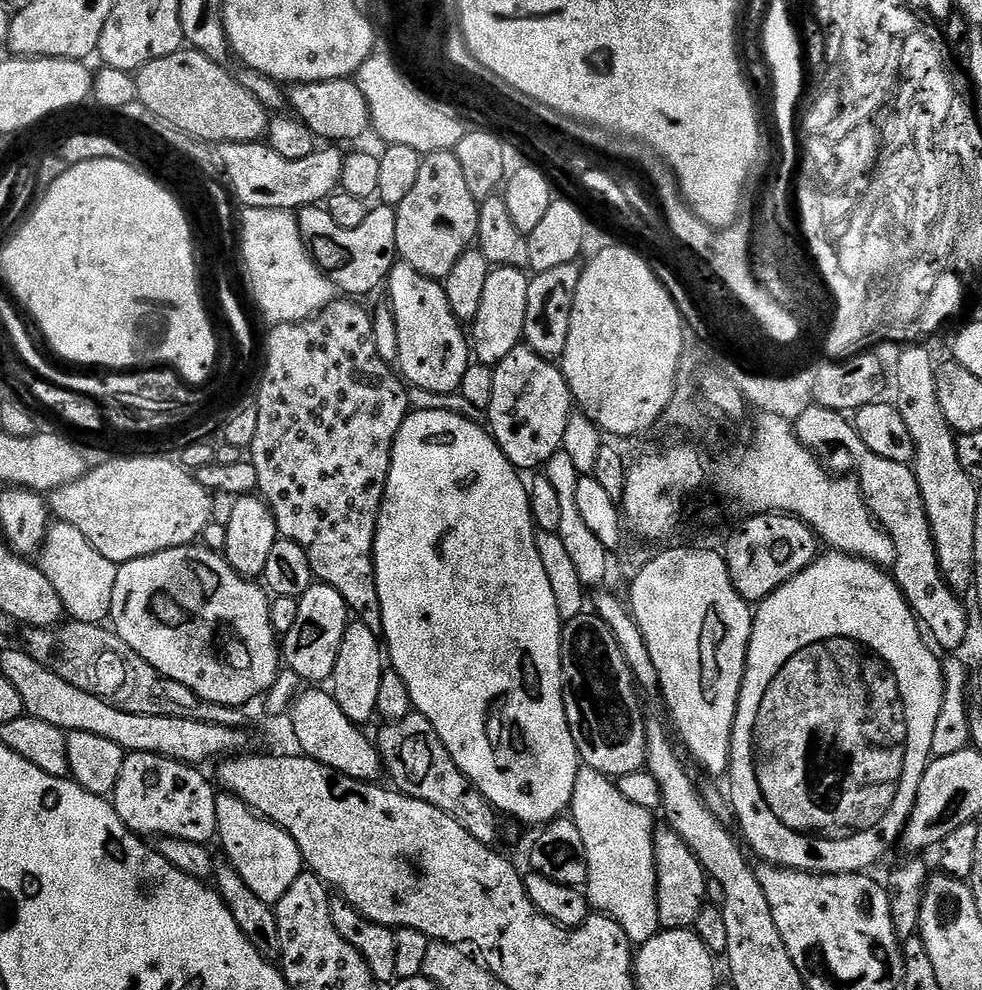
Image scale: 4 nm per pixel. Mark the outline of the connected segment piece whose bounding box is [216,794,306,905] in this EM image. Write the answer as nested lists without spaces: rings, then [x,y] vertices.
[[[220,794],[216,797],[216,830],[218,841],[224,847],[227,863],[242,874],[246,886],[262,898],[262,902],[275,905],[277,900],[294,886],[294,882],[305,871],[306,865],[294,838],[286,830],[252,811],[236,796]]]

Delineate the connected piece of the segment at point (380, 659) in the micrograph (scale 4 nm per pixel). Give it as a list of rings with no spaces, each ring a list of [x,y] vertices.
[[[353,619],[348,625],[346,634],[342,634],[342,646],[338,650],[338,662],[334,662],[334,674],[330,681],[330,691],[332,697],[342,706],[342,714],[350,718],[356,724],[361,726],[367,724],[376,716],[376,707],[378,706],[378,690],[382,683],[382,674],[386,671],[386,652],[382,647],[381,637],[374,634],[374,630],[361,622]]]

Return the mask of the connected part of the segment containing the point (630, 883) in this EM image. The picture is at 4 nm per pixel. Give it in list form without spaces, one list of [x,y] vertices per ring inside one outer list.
[[[584,766],[574,782],[570,818],[578,826],[586,846],[589,905],[599,915],[618,922],[633,945],[639,946],[654,938],[662,929],[658,918],[658,874],[654,858],[658,824],[652,821],[653,813],[630,802],[609,777]]]

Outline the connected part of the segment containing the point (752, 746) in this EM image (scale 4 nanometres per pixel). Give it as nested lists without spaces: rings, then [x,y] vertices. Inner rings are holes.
[[[828,550],[825,553],[825,556],[824,553],[817,555],[813,564],[806,566],[806,570],[790,578],[790,582],[755,605],[748,668],[744,671],[738,698],[732,731],[732,757],[728,763],[726,781],[732,787],[730,808],[734,816],[736,812],[736,820],[744,831],[743,843],[749,849],[752,847],[763,863],[774,864],[777,868],[793,868],[799,872],[837,876],[843,872],[863,873],[871,864],[878,863],[901,839],[916,801],[922,774],[933,759],[934,725],[938,722],[944,701],[944,669],[941,657],[935,656],[937,653],[926,639],[907,598],[885,569],[845,552]]]

